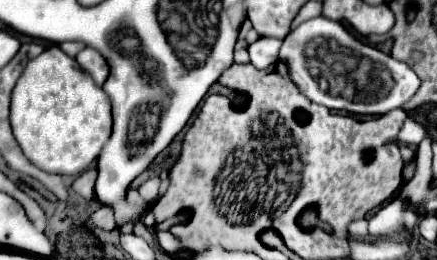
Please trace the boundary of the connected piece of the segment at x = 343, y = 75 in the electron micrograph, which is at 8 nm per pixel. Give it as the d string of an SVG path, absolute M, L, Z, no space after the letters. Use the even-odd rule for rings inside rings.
M325 17L303 21L291 35L283 39L279 57L287 63L289 75L299 87L299 91L305 97L309 97L313 103L325 105L333 111L347 111L347 113L359 113L359 115L387 113L407 103L421 85L419 77L407 63L395 61L391 55L385 55L357 41L341 23L325 19ZM315 39L327 41L329 47L321 51L321 57L313 55L313 59L309 59L307 45ZM309 63L313 63L313 71L317 73L311 73ZM373 85L381 85L381 87L373 87Z

